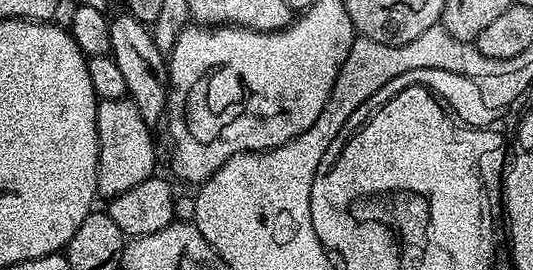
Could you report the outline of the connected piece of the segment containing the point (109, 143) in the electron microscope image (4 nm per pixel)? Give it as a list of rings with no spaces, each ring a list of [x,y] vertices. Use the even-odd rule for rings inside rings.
[[[127,98],[100,100],[96,106],[96,129],[98,130],[98,176],[96,191],[101,197],[111,198],[130,190],[138,182],[146,182],[156,171],[156,144],[152,141],[153,129],[142,118],[138,106]]]

